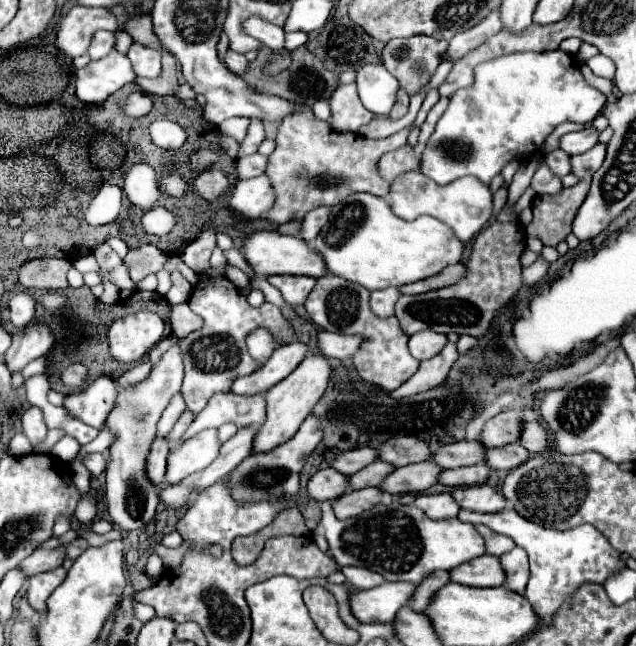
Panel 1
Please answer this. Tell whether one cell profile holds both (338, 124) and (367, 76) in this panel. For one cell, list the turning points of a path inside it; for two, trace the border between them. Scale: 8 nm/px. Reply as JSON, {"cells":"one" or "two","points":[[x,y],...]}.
{"cells":"two","points":[[355,82],[358,88],[360,99],[362,100],[364,107],[366,107],[368,111],[371,111],[376,117]]}

